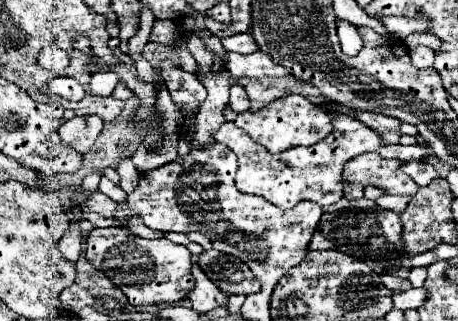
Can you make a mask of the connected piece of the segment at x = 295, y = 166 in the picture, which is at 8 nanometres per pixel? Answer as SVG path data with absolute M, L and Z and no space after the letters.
M331 105L323 109L327 111L327 115L331 115L331 123L335 123L331 135L327 135L327 139L321 139L311 147L291 147L279 155L273 155L255 143L245 131L233 125L231 121L225 121L213 137L215 141L231 147L239 159L239 171L235 175L237 189L243 193L261 195L283 209L289 209L303 199L319 203L323 207L337 203L343 197L343 167L355 155L377 153L383 159L401 159L401 161L423 161L431 157L431 149L423 141L415 145L401 143L385 145L377 131L365 127L365 123L355 119L351 113L339 113Z

